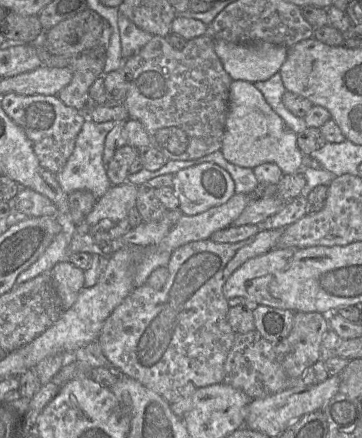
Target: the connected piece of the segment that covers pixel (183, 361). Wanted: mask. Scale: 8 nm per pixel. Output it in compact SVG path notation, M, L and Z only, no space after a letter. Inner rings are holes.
M283 229L261 230L256 235L237 243L216 243L207 239L190 242L175 249L173 252L171 252L170 259L166 267L168 270L168 278L164 286L160 290L155 290L147 284L135 288L105 320L97 339L97 342L100 345L105 357L124 375L136 379L145 387L159 394L169 404L175 402L178 399L181 389L188 383L194 384L196 388L201 388L223 382L224 363L226 361L228 352L233 345L236 334L227 322L229 305L228 299L226 299L223 294L223 287L231 274L242 264L244 264L249 259L262 255L275 248L282 233Z

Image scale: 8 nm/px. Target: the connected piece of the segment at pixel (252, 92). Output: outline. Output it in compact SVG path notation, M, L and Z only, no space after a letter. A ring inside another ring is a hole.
M233 80L230 85L229 110L220 152L231 164L251 168L263 163L275 163L283 174L303 172L304 155L297 146L297 134L290 130L265 100L263 94L251 82Z

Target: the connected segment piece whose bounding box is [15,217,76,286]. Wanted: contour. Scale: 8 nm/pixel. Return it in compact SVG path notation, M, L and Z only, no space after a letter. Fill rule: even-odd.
M58 217L58 221L63 227L62 230L54 237L44 253L30 267L18 275L15 286L39 275L50 274L57 263L68 261L71 249L69 239L76 225L65 223L60 217Z

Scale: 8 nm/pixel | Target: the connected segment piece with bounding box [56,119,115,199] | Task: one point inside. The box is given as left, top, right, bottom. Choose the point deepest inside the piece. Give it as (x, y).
(85, 170)

